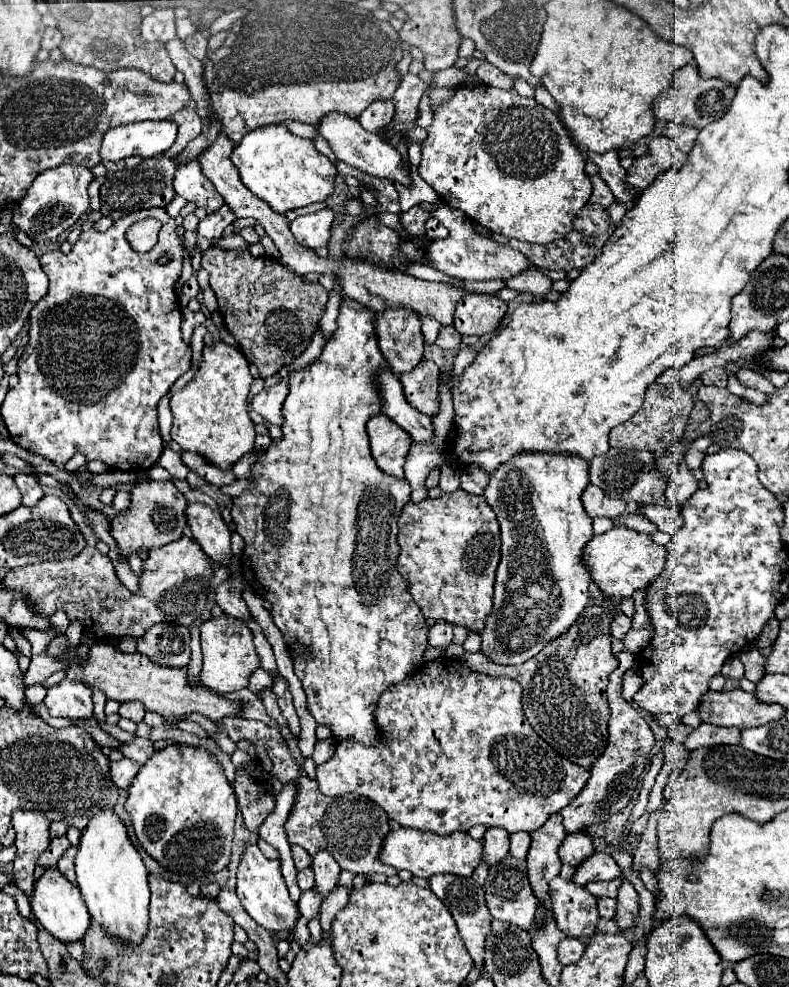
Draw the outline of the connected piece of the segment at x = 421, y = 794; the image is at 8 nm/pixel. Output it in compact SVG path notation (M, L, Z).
M438 658L432 662L426 662L420 670L416 670L412 676L404 678L398 684L388 686L388 690L380 696L378 700L378 708L376 708L376 722L378 728L382 730L382 734L386 736L386 742L378 748L372 746L364 746L358 744L354 740L344 740L338 742L336 746L336 754L322 766L316 768L318 772L318 784L322 794L326 796L340 796L344 792L358 792L368 796L370 800L374 800L378 806L382 806L388 816L392 820L396 820L400 826L406 828L418 828L418 830L432 830L436 834L450 834L450 832L468 832L472 826L476 824L484 824L484 826L496 826L496 828L504 828L508 832L534 832L540 826L544 826L544 822L558 814L572 798L576 798L580 794L580 790L584 788L586 780L590 778L590 772L578 764L572 764L570 760L562 758L558 752L554 752L542 738L538 738L538 734L534 732L534 728L528 724L526 716L522 714L522 686L510 678L494 678L482 672L474 672L468 666L462 666L460 660L452 660L452 658Z

